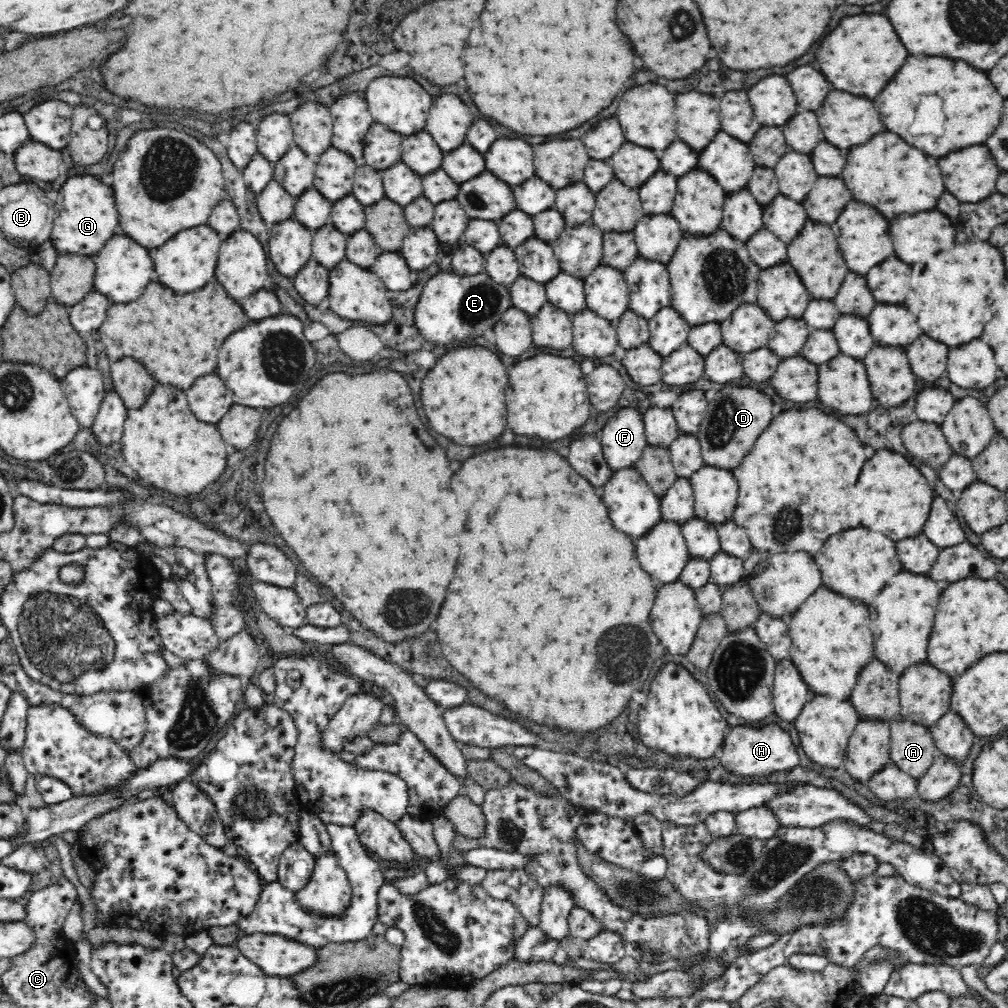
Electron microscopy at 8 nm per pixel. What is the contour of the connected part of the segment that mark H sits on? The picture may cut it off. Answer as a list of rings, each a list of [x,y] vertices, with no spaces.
[[[777,724],[764,728],[732,727],[722,744],[722,756],[719,760],[724,769],[734,776],[770,776],[774,772],[795,770],[801,765],[800,755],[790,735]]]

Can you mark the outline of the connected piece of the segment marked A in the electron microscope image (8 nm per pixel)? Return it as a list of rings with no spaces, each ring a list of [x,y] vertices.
[[[902,718],[891,724],[889,733],[892,763],[902,773],[920,779],[939,754],[931,731],[921,724]]]

